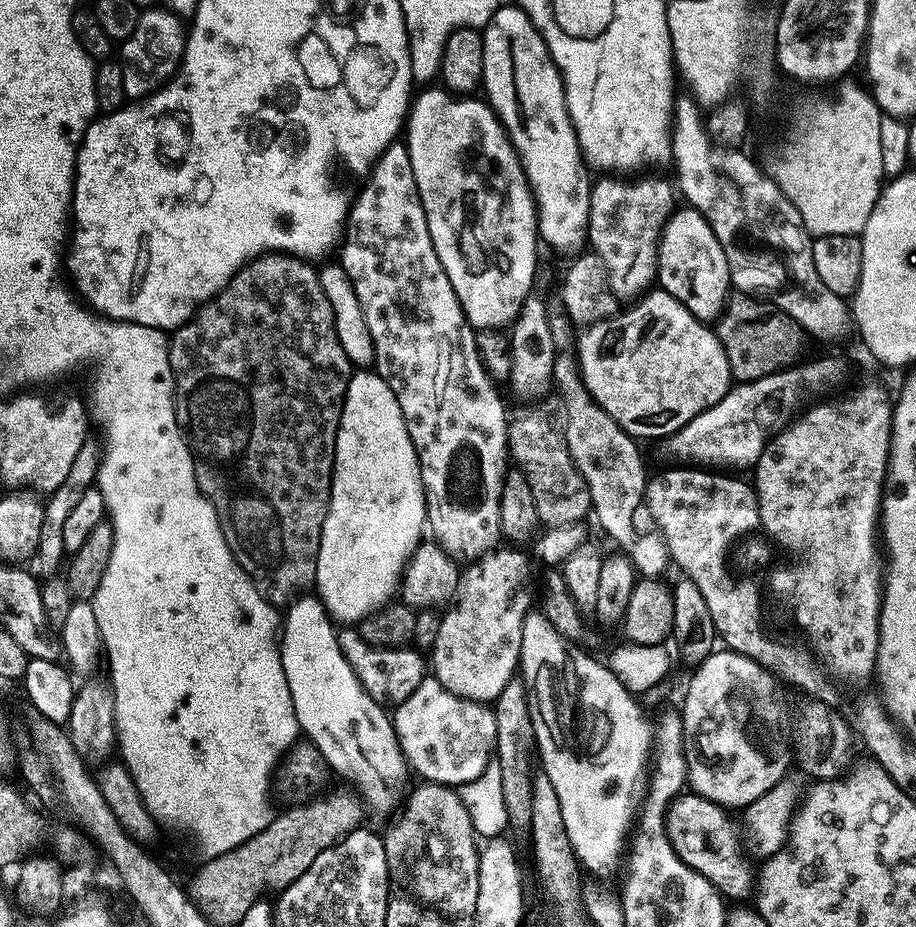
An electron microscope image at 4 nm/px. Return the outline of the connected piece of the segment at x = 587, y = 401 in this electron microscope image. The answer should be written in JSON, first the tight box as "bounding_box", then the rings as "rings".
{"bounding_box":[549,311,670,578],"rings":[[[549,311],[550,331],[554,336],[556,361],[552,379],[555,391],[566,410],[565,440],[569,452],[582,478],[585,479],[592,499],[591,511],[596,514],[600,528],[617,544],[619,551],[632,559],[632,564],[641,577],[658,578],[664,567],[669,567],[670,557],[663,536],[651,531],[643,532],[636,525],[636,511],[641,511],[644,490],[649,477],[644,476],[644,460],[636,449],[637,441],[618,426],[618,422],[602,408],[588,392],[580,375],[580,362],[574,351],[574,325],[563,311]]]}

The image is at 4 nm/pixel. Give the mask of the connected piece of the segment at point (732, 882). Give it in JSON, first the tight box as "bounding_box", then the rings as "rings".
{"bounding_box":[664,790,754,896],"rings":[[[688,790],[676,797],[668,805],[668,813],[664,815],[666,834],[670,838],[670,846],[695,872],[702,874],[711,887],[717,888],[721,896],[744,896],[753,891],[754,872],[748,869],[748,860],[741,839],[738,837],[738,828],[732,825],[727,811],[719,804],[710,802],[706,798],[697,796]]]}

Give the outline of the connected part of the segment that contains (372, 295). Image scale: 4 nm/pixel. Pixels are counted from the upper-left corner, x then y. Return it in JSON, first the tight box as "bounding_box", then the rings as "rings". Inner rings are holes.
{"bounding_box":[338,142,510,562],"rings":[[[394,142],[380,156],[372,166],[364,189],[351,201],[346,221],[346,236],[349,240],[343,241],[339,249],[338,263],[344,267],[350,282],[354,286],[354,294],[358,294],[358,302],[362,302],[362,314],[366,314],[366,326],[370,326],[370,338],[374,338],[376,351],[381,357],[388,359],[394,375],[400,379],[400,384],[395,385],[396,397],[402,406],[402,414],[406,418],[406,430],[410,430],[410,438],[416,447],[420,473],[424,490],[428,497],[428,523],[427,527],[433,532],[434,540],[446,551],[449,556],[457,561],[471,562],[480,559],[490,551],[493,551],[501,543],[500,524],[500,499],[503,494],[505,473],[510,468],[510,455],[508,447],[508,430],[510,416],[504,413],[504,400],[500,397],[497,385],[488,377],[484,364],[480,361],[480,355],[476,349],[476,332],[468,319],[464,316],[462,306],[454,294],[454,286],[450,286],[450,278],[446,278],[446,270],[442,270],[442,262],[434,250],[434,242],[430,238],[430,230],[426,222],[426,214],[422,210],[422,202],[418,194],[418,186],[414,182],[414,166],[410,166],[410,154],[408,145],[404,142]]]}

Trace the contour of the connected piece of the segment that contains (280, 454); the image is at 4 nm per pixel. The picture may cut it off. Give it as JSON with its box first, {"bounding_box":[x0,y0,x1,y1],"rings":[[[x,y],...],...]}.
{"bounding_box":[168,254,354,601],"rings":[[[265,254],[249,260],[217,296],[203,304],[190,320],[171,333],[168,345],[172,376],[176,379],[176,421],[192,449],[198,486],[215,504],[226,542],[238,554],[240,565],[253,578],[259,577],[261,568],[268,579],[267,591],[277,601],[287,601],[315,585],[318,546],[332,493],[336,431],[340,425],[348,383],[354,371],[354,365],[346,358],[346,350],[342,350],[342,342],[338,342],[338,334],[334,330],[334,310],[330,306],[330,298],[326,298],[322,290],[317,269],[312,269],[308,264],[311,263],[307,259],[287,254]]]}

